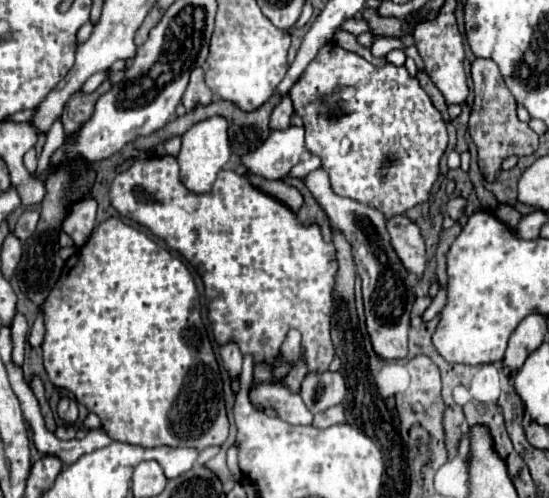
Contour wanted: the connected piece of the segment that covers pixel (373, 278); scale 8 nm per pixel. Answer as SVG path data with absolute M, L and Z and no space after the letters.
M314 170L304 178L304 184L308 186L308 190L312 192L312 196L320 202L320 206L326 210L330 222L334 228L338 228L346 240L352 244L352 252L354 252L354 262L358 268L358 274L362 278L362 294L364 294L364 310L366 310L366 326L368 326L368 334L374 346L374 352L378 352L378 356L382 356L384 360L400 360L406 356L408 352L408 328L410 328L410 310L414 304L414 282L416 276L406 272L404 264L398 260L392 244L390 244L390 234L386 230L386 216L362 202L356 202L352 198L342 198L336 196L330 188L328 176L322 170Z

